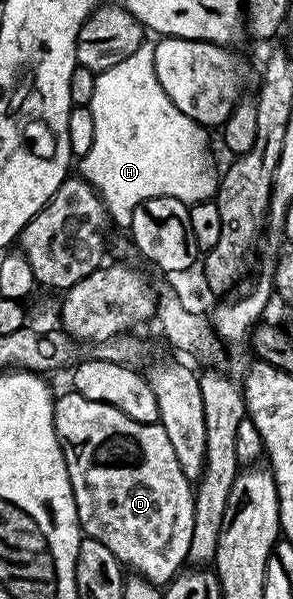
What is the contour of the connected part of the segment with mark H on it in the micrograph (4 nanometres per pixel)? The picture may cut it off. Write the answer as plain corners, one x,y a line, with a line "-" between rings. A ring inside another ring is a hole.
143,40
132,56
120,60
120,64
112,64
112,68
97,75
96,92
92,92
89,109
95,124
95,135
87,154
80,158
80,174
101,196
115,227
129,228
132,212
144,200
152,200
152,196
172,196
181,202
193,204
209,202
217,195
220,174
214,171
214,162
210,159
207,127
184,116
184,112
180,112
180,108
168,100
168,92
160,88
160,80
156,80
153,41

